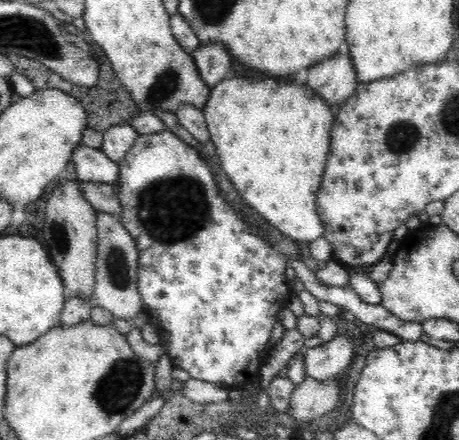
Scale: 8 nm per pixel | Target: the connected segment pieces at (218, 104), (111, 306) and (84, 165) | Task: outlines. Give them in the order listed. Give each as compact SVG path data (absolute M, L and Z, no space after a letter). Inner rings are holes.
M231 74L211 89L202 111L221 169L232 181L239 198L265 218L270 226L298 244L309 244L323 236L324 223L316 211L316 198L330 154L330 132L335 117L322 96L309 90L305 84L293 83L292 78L271 76L256 80Z
M97 211L96 282L94 282L94 299L98 306L112 313L114 318L131 320L145 312L144 302L138 290L139 250L135 240L120 222L117 215Z
M78 143L71 160L75 164L78 179L116 185L119 175L118 163L110 160L102 149Z

